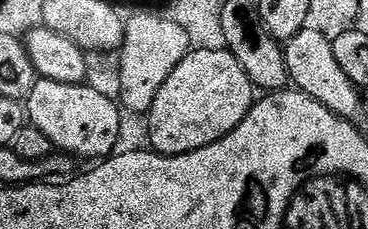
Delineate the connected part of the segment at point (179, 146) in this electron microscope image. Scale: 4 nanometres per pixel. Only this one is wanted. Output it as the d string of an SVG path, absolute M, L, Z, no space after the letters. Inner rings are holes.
M226 48L192 50L177 70L169 74L150 112L146 113L150 147L162 156L180 156L213 146L213 142L241 126L256 99L257 89L249 74L241 70L241 62L237 62Z

